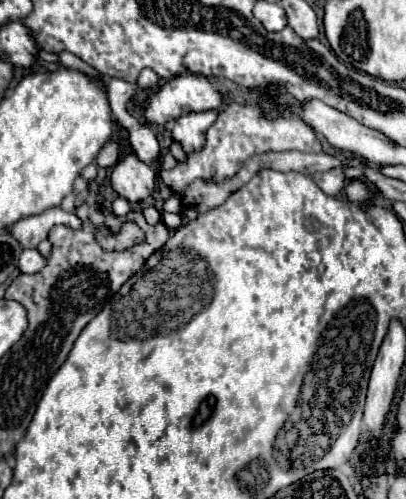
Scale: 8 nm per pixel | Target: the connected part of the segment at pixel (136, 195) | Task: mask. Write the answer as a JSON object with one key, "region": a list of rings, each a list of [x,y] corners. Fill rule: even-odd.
{"region":[[[122,139],[122,147],[126,153],[122,161],[118,161],[112,169],[112,187],[120,197],[128,201],[142,201],[154,191],[157,174],[148,163],[138,159],[128,139]]]}

